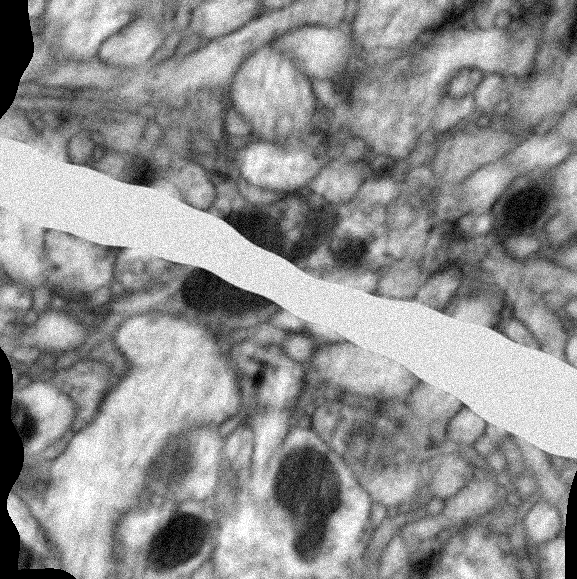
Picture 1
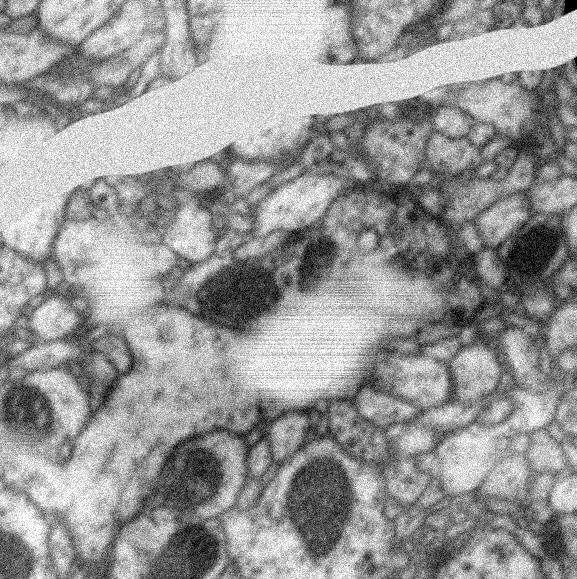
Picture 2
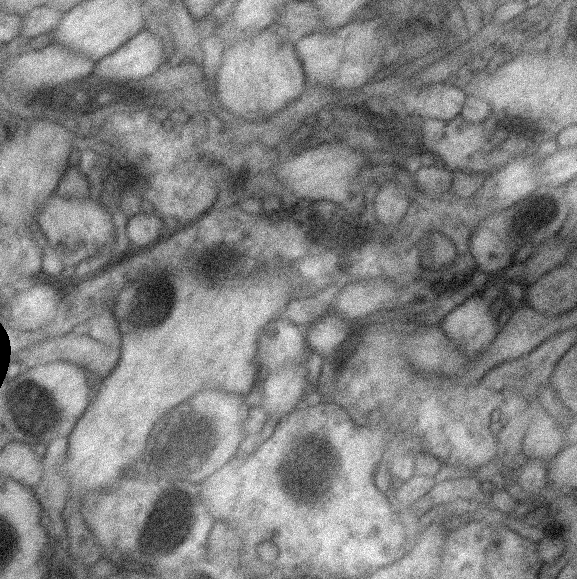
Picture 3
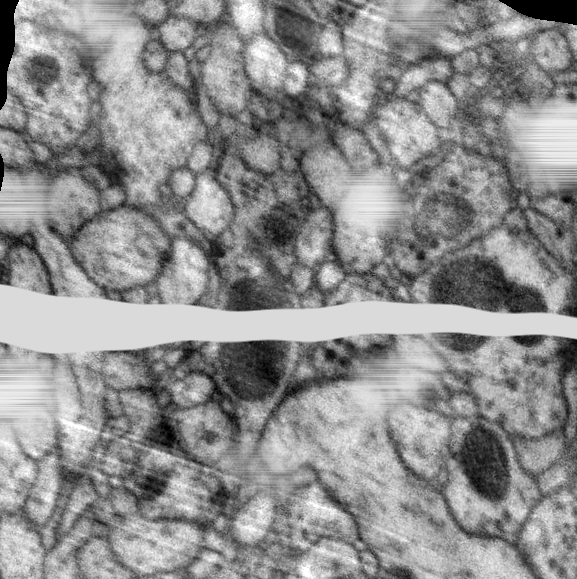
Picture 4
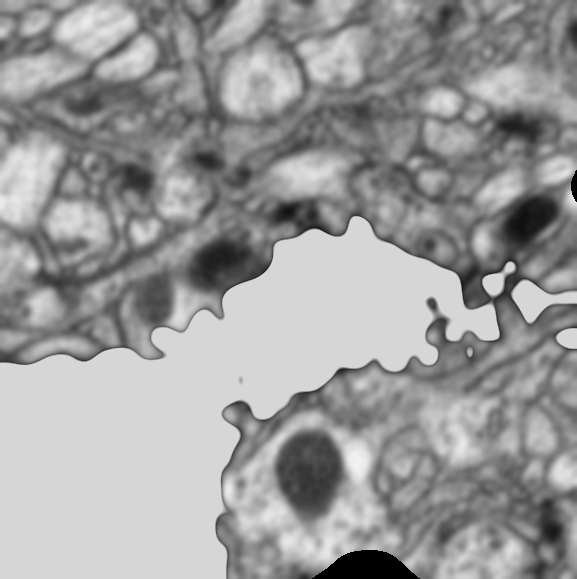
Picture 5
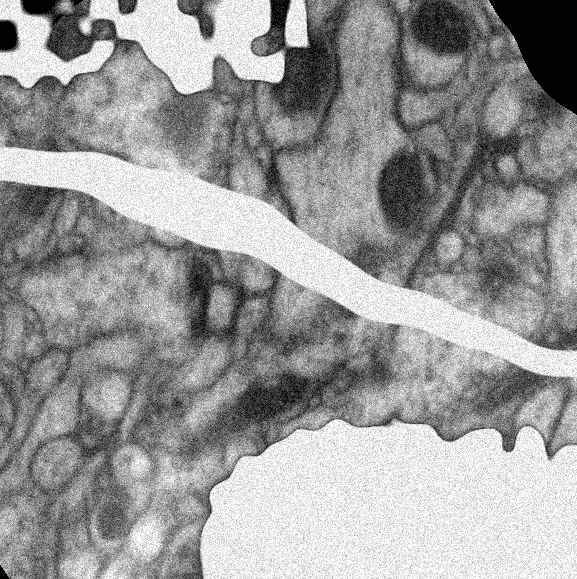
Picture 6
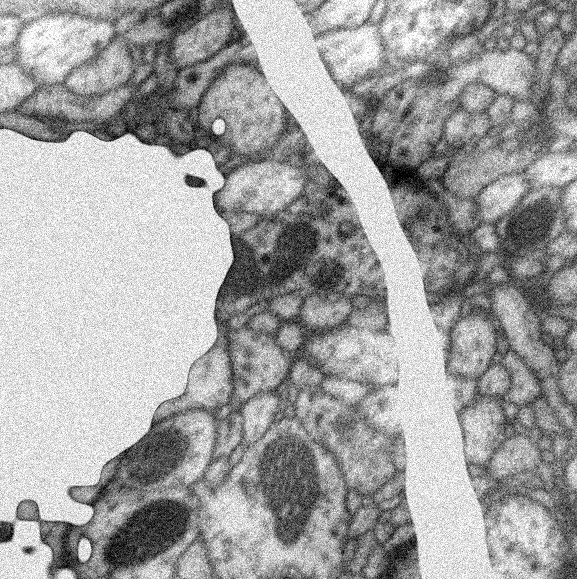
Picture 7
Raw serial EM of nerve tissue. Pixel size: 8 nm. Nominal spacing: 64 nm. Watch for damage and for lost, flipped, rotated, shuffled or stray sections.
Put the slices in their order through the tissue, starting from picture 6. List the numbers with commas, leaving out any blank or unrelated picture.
6, 3, 5, 2, 7, 1, 4

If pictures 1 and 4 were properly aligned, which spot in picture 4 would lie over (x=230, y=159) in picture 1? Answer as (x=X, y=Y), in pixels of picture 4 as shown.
(x=167, y=349)

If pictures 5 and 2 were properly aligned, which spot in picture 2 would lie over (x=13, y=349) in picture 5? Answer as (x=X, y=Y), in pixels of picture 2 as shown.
(x=15, y=354)

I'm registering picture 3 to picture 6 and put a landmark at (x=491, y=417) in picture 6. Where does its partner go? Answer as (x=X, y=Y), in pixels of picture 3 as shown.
(x=174, y=84)

